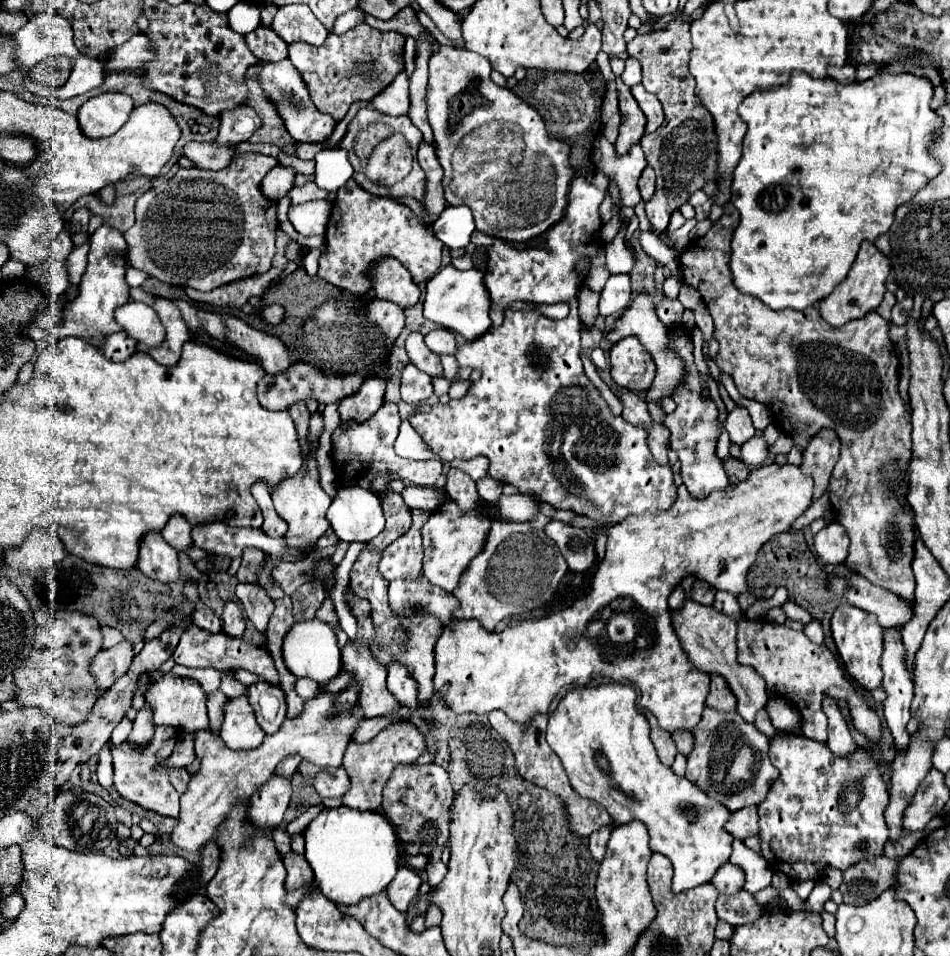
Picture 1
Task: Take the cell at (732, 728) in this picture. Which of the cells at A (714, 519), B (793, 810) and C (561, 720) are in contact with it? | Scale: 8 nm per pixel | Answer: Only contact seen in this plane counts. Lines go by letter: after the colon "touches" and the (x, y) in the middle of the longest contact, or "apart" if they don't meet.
A: touches (699, 720)
B: touches (777, 771)
C: touches (707, 793)

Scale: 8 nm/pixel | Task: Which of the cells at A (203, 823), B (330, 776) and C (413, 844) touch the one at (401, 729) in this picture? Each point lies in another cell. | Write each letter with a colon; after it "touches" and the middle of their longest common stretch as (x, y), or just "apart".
A: touches (344, 752)
B: touches (349, 780)
C: touches (389, 778)

